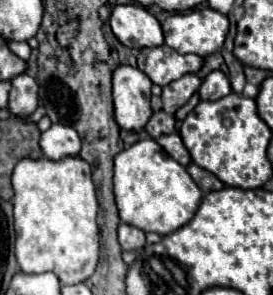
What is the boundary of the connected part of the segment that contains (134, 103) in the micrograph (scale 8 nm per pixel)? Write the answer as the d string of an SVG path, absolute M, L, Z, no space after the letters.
M117 67L113 71L115 119L123 129L141 131L151 117L151 79L137 67Z

